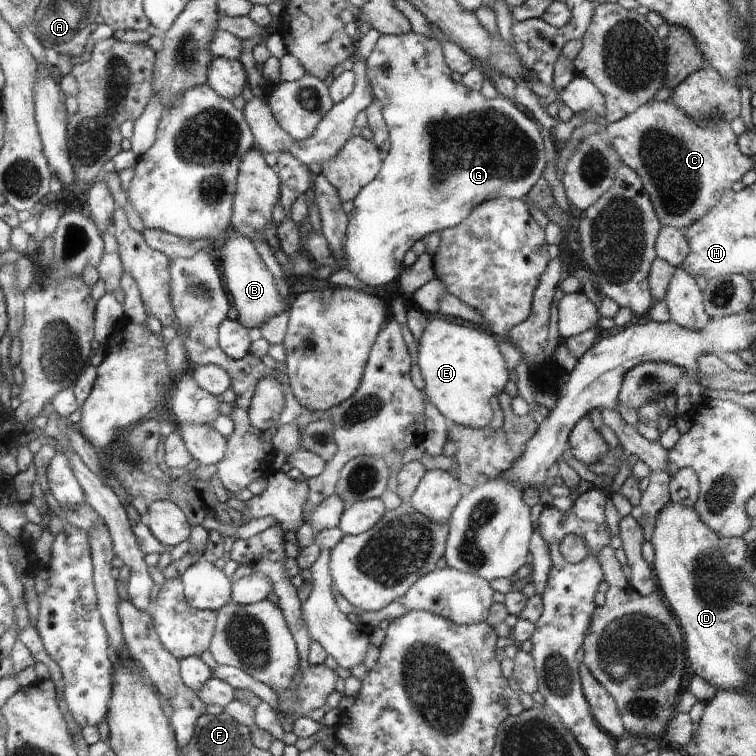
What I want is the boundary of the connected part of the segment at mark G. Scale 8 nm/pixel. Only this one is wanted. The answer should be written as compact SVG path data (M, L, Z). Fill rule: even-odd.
M414 31L400 36L381 34L374 45L372 54L365 61L366 76L368 82L370 82L373 96L378 98L378 102L381 104L391 146L388 153L385 154L383 169L379 170L374 181L360 190L359 196L354 200L353 211L347 215L348 226L346 238L342 242L342 250L344 250L344 258L346 258L346 264L343 268L353 274L363 287L374 289L376 286L384 286L384 284L399 278L400 273L406 268L403 264L406 252L411 249L415 242L423 240L427 234L432 234L432 232L442 233L443 230L454 228L460 222L466 221L472 209L478 208L483 202L496 200L496 198L525 200L527 194L538 184L539 178L544 172L546 154L544 154L544 142L542 142L538 124L532 118L528 118L524 112L520 112L514 101L510 102L508 98L500 94L493 99L486 98L481 91L470 90L464 84L456 84L450 78L451 67L447 65L444 54L442 54L442 44L440 44L439 37L426 38L426 36L416 34Z

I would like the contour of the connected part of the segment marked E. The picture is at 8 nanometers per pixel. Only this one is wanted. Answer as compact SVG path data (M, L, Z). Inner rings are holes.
M434 318L428 321L427 329L417 342L418 366L426 385L422 388L428 400L447 418L449 423L483 429L492 418L490 398L502 394L508 378L504 360L498 352L496 340L487 331L477 330L464 324L454 324L448 320Z

